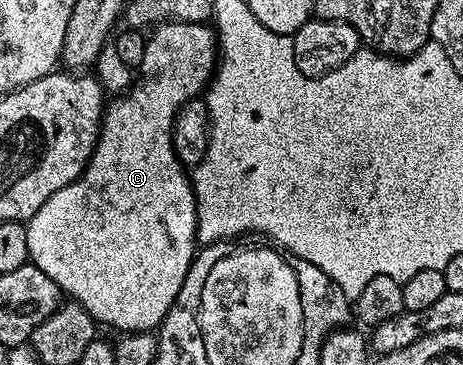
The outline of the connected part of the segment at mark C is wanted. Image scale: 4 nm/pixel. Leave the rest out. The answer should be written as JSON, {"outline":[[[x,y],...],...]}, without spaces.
{"outline":[[[168,20],[155,25],[146,39],[146,54],[142,54],[142,62],[138,69],[139,75],[135,77],[134,83],[128,88],[126,94],[117,95],[113,99],[116,101],[113,104],[111,101],[105,107],[100,121],[100,137],[96,139],[92,157],[88,160],[84,173],[74,182],[70,182],[70,186],[58,190],[58,194],[50,194],[50,198],[46,198],[46,202],[42,202],[42,206],[37,212],[26,221],[26,246],[28,247],[29,261],[35,264],[38,270],[42,270],[42,274],[46,274],[46,278],[53,280],[65,297],[81,304],[95,318],[97,325],[109,324],[110,327],[117,328],[117,333],[120,334],[151,333],[153,330],[159,329],[161,322],[169,319],[170,312],[168,310],[176,308],[178,290],[182,290],[182,282],[186,282],[186,274],[198,251],[198,241],[196,239],[196,199],[194,198],[192,181],[185,165],[181,164],[176,156],[172,145],[172,127],[180,107],[188,103],[189,100],[197,99],[207,89],[217,63],[218,37],[207,23],[192,24],[186,20]]]}

